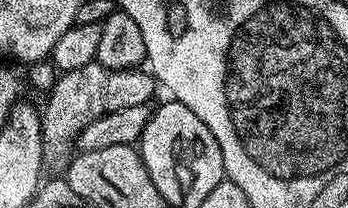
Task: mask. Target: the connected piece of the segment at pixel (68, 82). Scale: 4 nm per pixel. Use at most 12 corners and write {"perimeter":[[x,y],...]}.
{"perimeter":[[95,62],[57,75],[40,121],[60,156],[106,111],[109,71]]}

